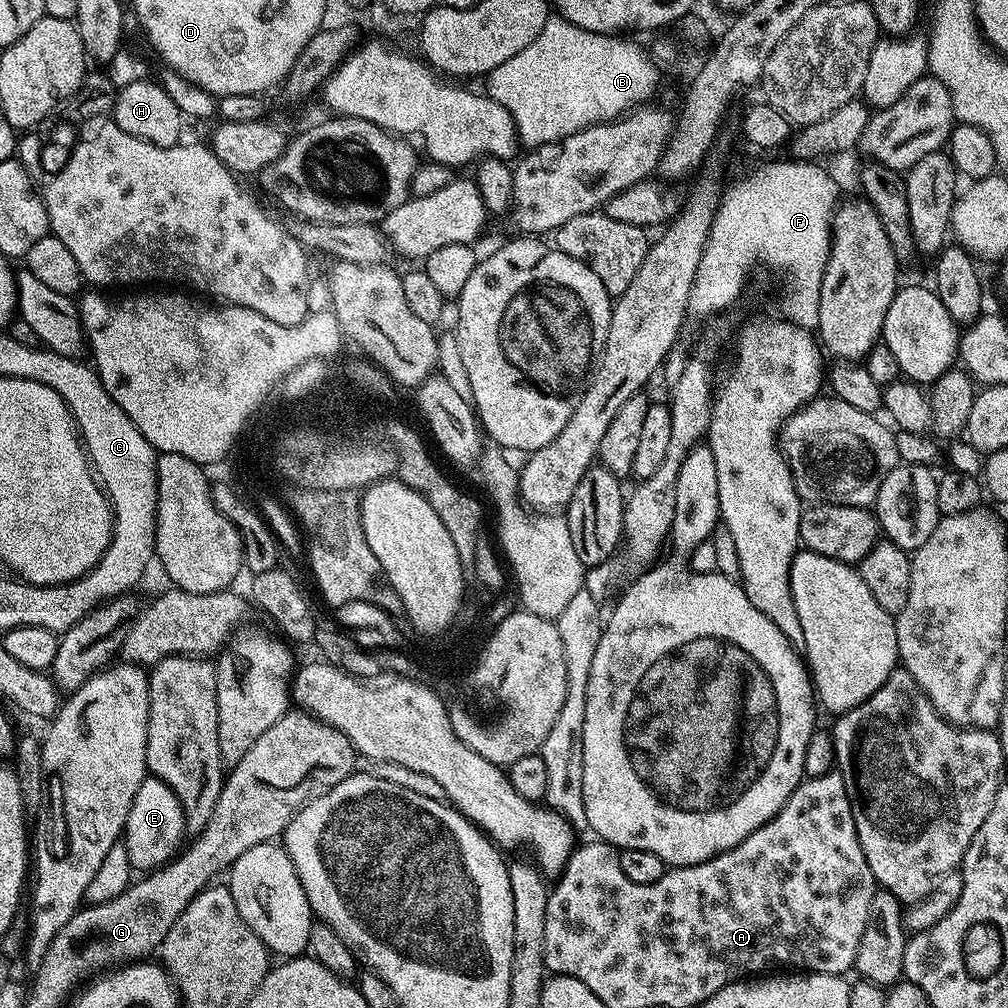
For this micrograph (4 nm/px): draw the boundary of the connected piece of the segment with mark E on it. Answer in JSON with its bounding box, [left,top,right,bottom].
[122,775,182,870]

